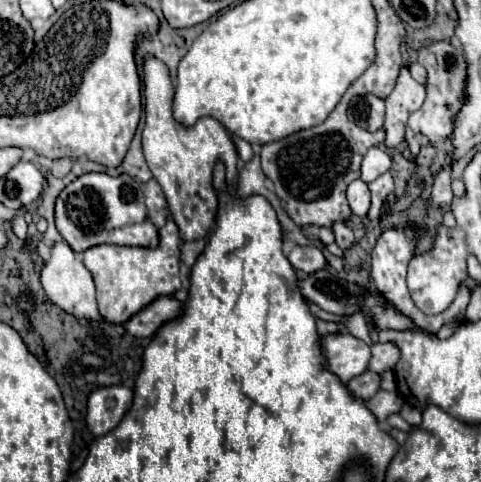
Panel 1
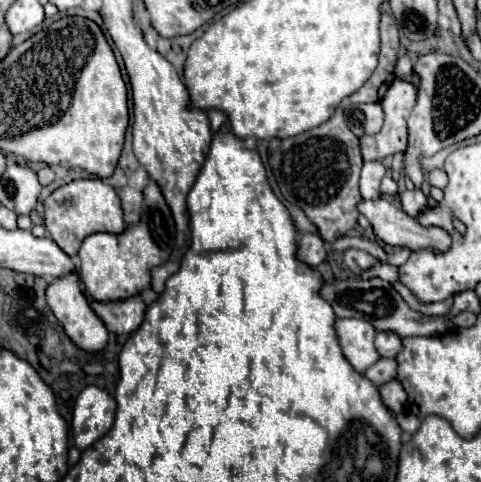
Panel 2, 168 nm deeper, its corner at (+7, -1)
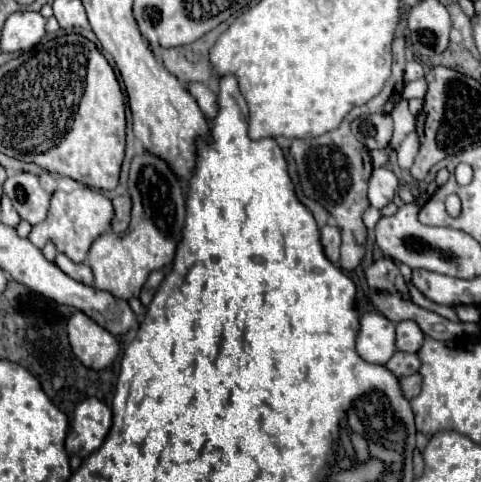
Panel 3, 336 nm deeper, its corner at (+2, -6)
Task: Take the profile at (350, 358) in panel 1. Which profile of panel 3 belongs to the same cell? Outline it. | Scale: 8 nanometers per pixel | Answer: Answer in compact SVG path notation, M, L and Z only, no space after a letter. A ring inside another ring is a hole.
M363 313L359 323L357 353L367 363L385 365L395 353L395 323L379 313Z

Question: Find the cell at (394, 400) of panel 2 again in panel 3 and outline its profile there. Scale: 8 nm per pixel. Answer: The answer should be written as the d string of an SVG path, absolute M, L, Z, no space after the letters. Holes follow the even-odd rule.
M409 375L409 377L403 377L401 381L399 381L399 385L401 385L401 391L403 391L403 395L405 395L405 399L413 399L419 391L421 391L421 375Z

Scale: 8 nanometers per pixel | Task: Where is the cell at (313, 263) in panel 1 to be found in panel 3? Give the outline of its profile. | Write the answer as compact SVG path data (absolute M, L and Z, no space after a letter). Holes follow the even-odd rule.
M325 225L321 229L321 245L323 245L323 251L325 251L325 257L337 265L339 261L339 243L341 243L341 237L339 237L339 231L337 227L333 225Z

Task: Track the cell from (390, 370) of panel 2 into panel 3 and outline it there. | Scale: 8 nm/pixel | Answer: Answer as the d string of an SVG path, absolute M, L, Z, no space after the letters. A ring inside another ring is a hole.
M397 351L397 353L389 359L389 363L385 363L385 367L387 367L389 371L393 371L393 375L395 375L397 379L417 373L419 365L421 365L421 363L419 363L419 357L417 357L415 353L403 353L403 351Z

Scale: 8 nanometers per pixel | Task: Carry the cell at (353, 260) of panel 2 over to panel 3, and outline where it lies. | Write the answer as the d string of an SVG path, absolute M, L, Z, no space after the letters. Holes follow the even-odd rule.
M389 257L377 259L369 267L365 267L365 279L367 279L369 287L373 287L373 289L401 291L405 295L405 299L409 299L409 291L407 291L405 279L403 279L397 263L391 261Z

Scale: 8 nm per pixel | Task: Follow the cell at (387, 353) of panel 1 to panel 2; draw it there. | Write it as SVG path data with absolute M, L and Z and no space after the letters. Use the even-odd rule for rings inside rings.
M378 332L376 348L382 358L394 358L402 350L402 338L396 332Z

